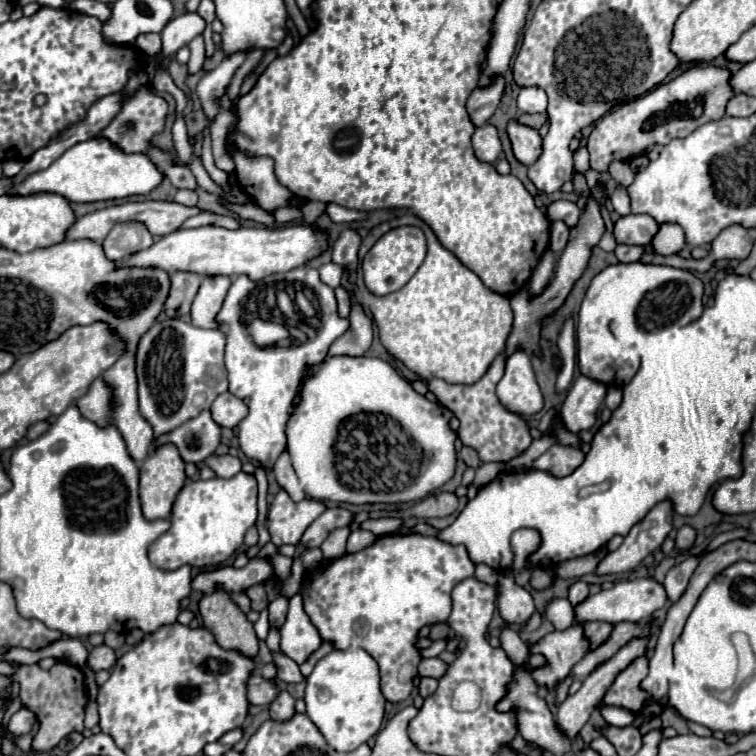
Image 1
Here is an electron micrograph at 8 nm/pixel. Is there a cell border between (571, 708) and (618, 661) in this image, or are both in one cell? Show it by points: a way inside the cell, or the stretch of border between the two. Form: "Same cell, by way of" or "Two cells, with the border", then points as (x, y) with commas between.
Same cell, by way of (583, 693)

